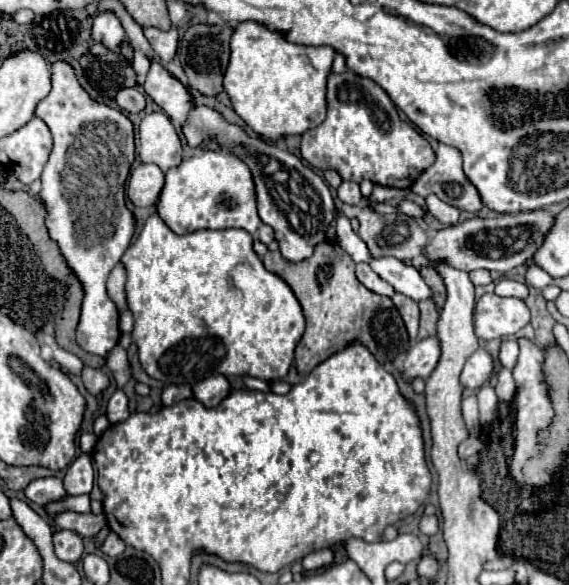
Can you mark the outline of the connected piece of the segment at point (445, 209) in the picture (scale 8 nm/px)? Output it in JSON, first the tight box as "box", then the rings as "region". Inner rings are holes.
{"box":[425,194,459,226],"region":[[[429,194],[425,198],[425,204],[429,208],[429,212],[439,220],[443,222],[445,226],[451,226],[451,224],[457,224],[459,222],[459,210],[443,200],[439,200],[435,194]]]}

